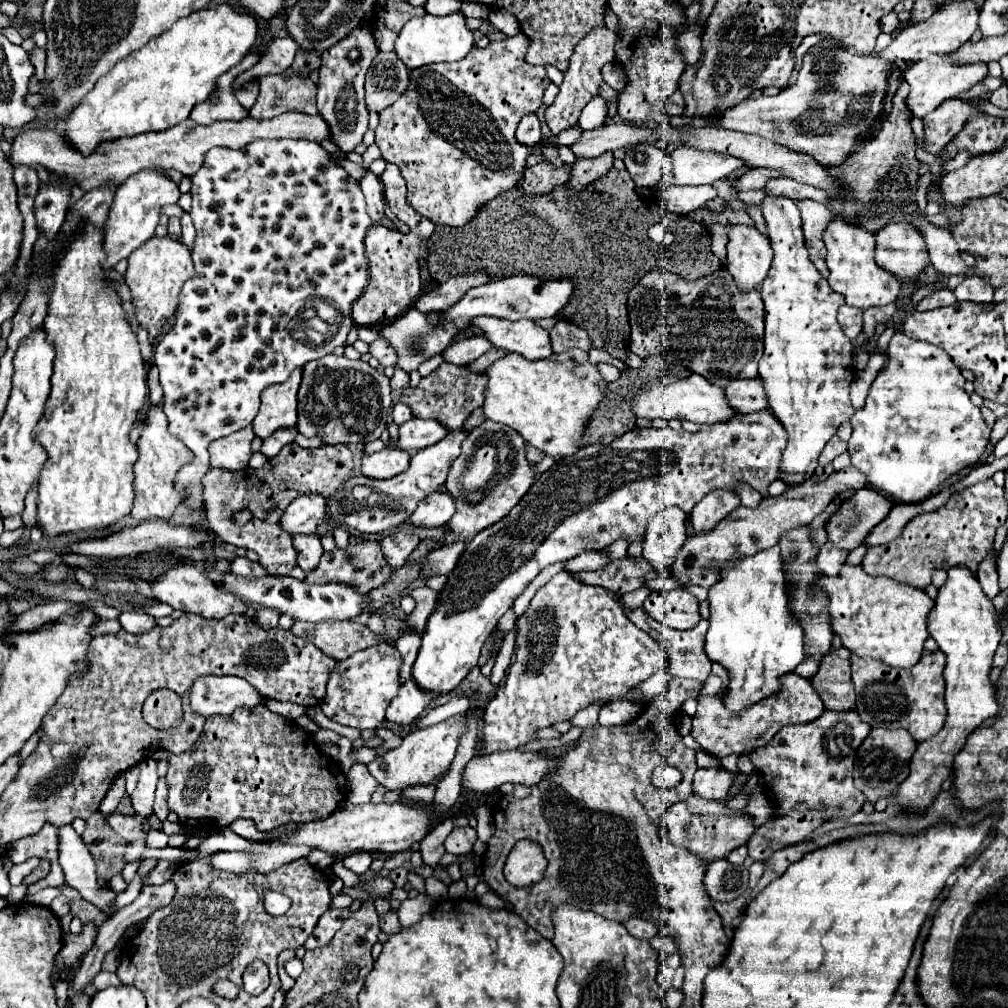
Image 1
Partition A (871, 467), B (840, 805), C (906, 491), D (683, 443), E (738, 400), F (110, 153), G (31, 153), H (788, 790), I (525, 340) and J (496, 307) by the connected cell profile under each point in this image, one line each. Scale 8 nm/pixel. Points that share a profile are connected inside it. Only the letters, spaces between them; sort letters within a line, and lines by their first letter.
A C
B H
D
E
F G
I
J

